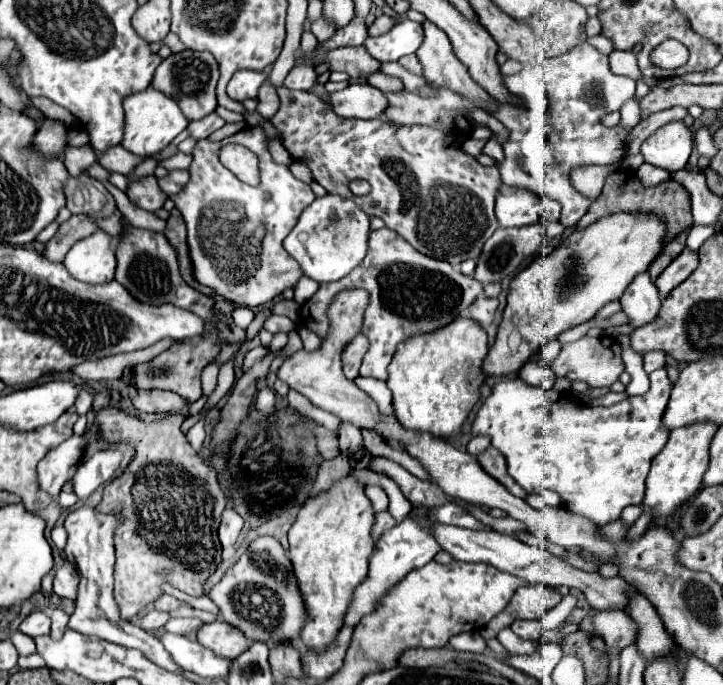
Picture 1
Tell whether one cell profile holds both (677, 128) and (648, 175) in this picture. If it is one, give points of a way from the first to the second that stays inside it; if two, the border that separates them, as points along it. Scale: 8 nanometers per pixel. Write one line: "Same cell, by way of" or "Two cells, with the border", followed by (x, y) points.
Two cells, with the border (644, 164), (651, 164), (657, 167), (661, 167), (661, 169), (665, 169), (665, 171), (668, 171), (670, 174), (672, 174)

